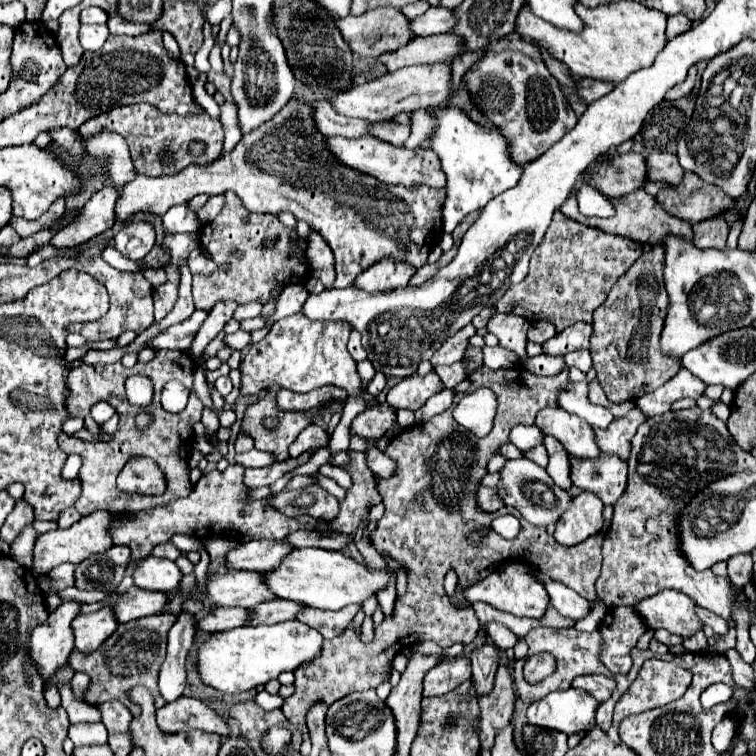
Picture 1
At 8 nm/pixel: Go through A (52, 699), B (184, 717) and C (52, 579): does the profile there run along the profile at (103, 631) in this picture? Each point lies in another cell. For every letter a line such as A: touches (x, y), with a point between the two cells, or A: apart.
A: apart
B: apart
C: apart

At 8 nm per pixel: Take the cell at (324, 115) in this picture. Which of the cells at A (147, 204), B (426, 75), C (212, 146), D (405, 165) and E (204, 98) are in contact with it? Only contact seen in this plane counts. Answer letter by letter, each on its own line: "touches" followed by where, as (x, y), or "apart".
A: touches (313, 121)
B: touches (346, 115)
C: apart
D: touches (346, 135)
E: apart

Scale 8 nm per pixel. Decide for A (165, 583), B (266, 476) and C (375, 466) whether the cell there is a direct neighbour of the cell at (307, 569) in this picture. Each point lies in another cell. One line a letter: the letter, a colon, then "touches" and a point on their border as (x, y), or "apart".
A: apart
B: apart
C: apart

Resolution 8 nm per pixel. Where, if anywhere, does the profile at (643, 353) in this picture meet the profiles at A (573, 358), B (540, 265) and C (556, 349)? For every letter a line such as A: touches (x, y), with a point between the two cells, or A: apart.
A: touches (591, 357)
B: touches (613, 285)
C: touches (589, 336)

